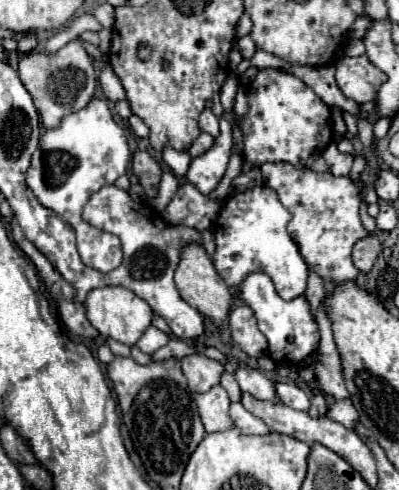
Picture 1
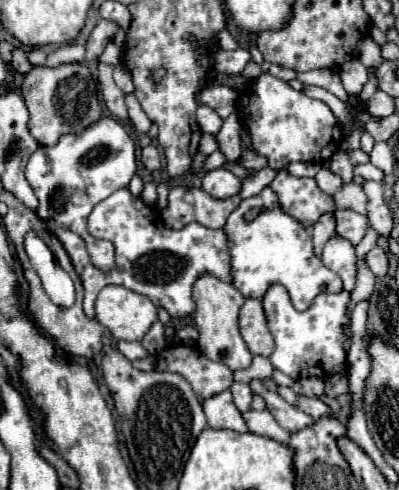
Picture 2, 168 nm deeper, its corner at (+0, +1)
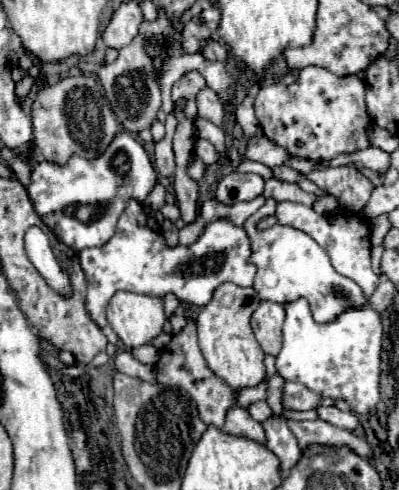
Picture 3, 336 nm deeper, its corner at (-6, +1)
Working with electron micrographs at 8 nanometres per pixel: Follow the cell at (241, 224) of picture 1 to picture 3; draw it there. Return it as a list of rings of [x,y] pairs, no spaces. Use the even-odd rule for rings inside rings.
[[[270,198],[244,224],[252,242],[252,264],[258,266],[254,290],[258,292],[260,300],[286,304],[298,298],[306,298],[314,314],[314,320],[322,324],[334,322],[342,312],[350,308],[362,308],[368,304],[368,298],[364,296],[362,288],[354,280],[334,270],[326,250],[320,244],[316,244],[316,240],[310,234],[290,228],[290,226],[280,226],[280,224],[274,224],[272,228],[266,228],[266,230],[256,228],[256,224],[262,218],[274,216],[274,214],[276,214],[276,202]]]

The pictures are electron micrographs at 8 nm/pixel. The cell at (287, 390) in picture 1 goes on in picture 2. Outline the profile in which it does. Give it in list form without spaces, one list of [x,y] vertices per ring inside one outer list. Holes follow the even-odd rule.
[[[298,396],[298,408],[312,418],[320,418],[322,414],[328,414],[330,408],[320,400],[320,398],[308,398],[308,396]]]

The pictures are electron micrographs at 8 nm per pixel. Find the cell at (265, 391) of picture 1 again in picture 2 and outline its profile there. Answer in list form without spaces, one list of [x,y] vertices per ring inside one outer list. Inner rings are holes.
[[[252,380],[250,384],[250,390],[252,394],[256,396],[262,396],[264,402],[266,402],[266,410],[276,418],[276,422],[290,430],[290,432],[296,432],[296,430],[302,430],[306,426],[310,426],[310,422],[314,422],[308,414],[304,414],[302,410],[298,410],[296,406],[288,404],[278,392],[270,392],[262,380]]]

